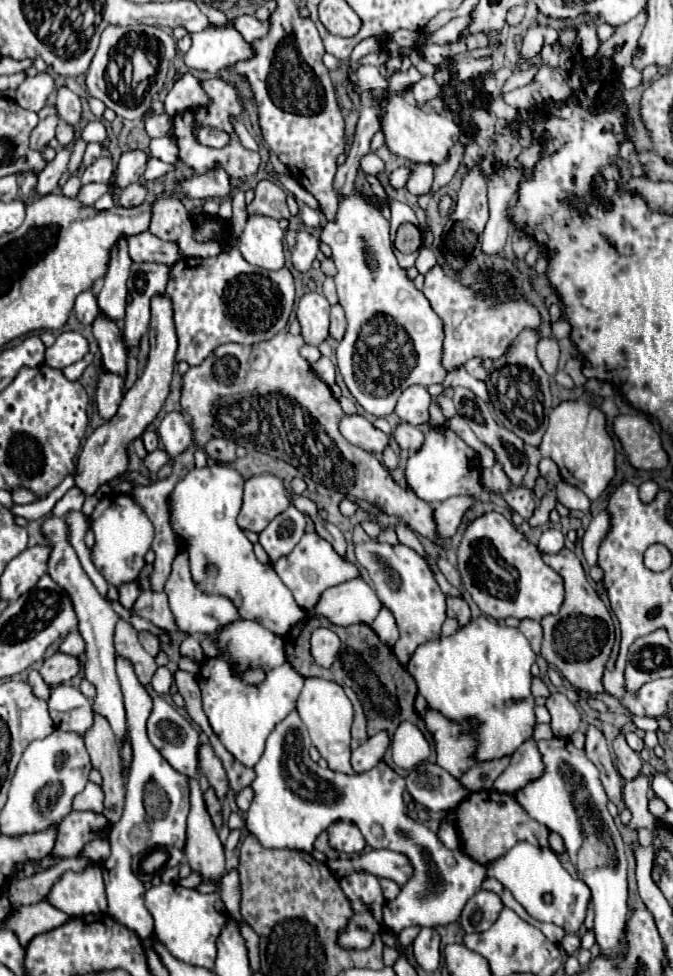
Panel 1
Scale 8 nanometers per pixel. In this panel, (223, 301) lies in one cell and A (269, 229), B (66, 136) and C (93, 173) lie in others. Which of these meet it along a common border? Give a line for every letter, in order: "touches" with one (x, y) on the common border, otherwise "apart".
A: touches (255, 265)
B: apart
C: apart

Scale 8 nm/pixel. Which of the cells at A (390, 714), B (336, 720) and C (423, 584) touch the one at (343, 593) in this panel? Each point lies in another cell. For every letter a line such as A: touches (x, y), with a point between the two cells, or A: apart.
A: touches (342, 625)
B: apart
C: touches (376, 593)

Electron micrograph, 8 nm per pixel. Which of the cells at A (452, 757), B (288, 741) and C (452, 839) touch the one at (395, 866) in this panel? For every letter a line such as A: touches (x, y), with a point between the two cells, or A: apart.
A: apart
B: touches (400, 853)
C: apart

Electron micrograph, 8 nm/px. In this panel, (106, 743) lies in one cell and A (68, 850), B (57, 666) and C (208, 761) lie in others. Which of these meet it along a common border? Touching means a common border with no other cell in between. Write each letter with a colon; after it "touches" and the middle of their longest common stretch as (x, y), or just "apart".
A: touches (106, 819)
B: apart
C: apart

